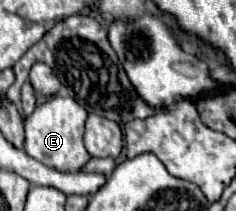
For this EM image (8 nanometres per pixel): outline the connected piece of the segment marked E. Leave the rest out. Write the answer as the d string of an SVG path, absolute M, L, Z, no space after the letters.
M53 97L43 105L37 105L35 111L25 119L25 153L63 173L81 171L91 159L83 145L85 119L87 111L71 97Z

